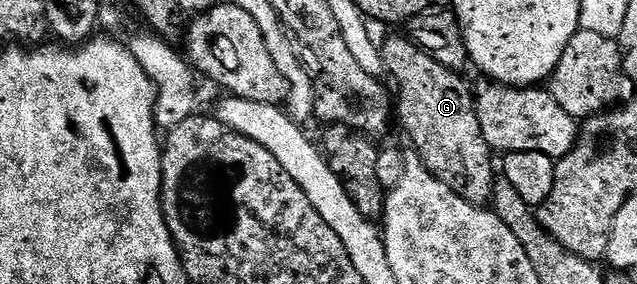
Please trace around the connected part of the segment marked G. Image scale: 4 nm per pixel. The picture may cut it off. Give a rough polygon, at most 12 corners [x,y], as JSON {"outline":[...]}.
{"outline":[[407,36],[382,42],[417,159],[487,203],[474,90]]}

